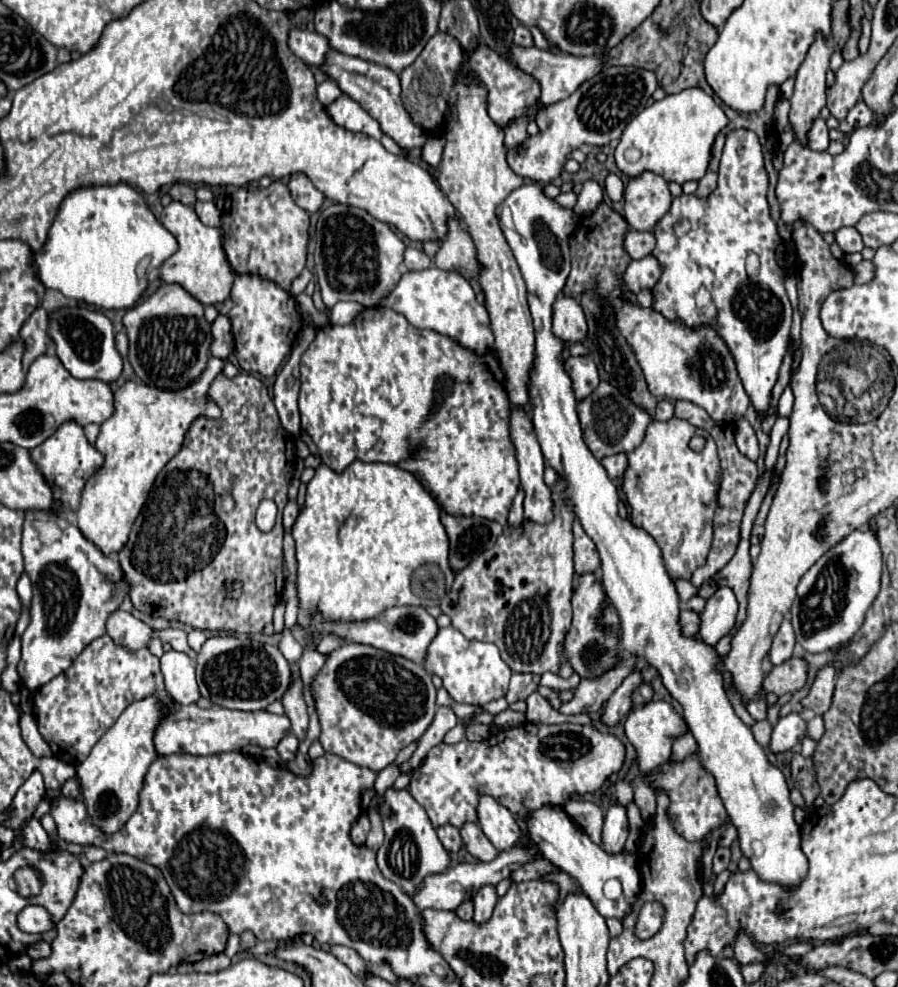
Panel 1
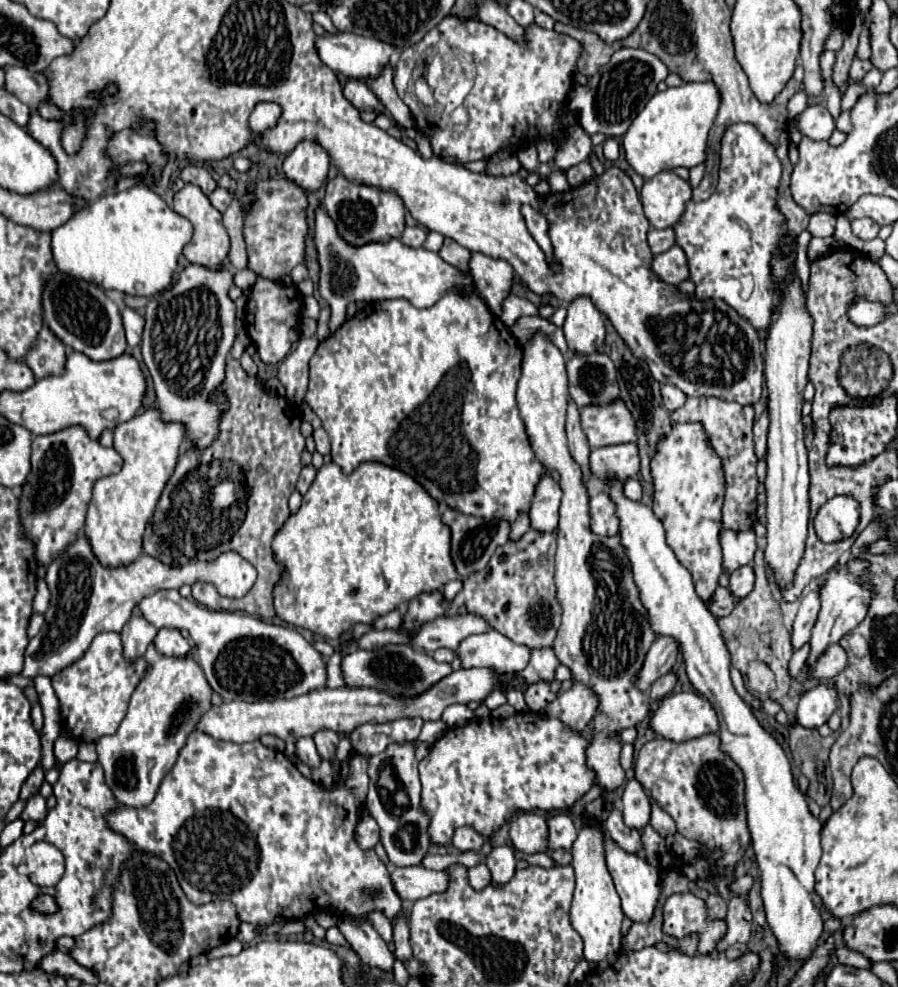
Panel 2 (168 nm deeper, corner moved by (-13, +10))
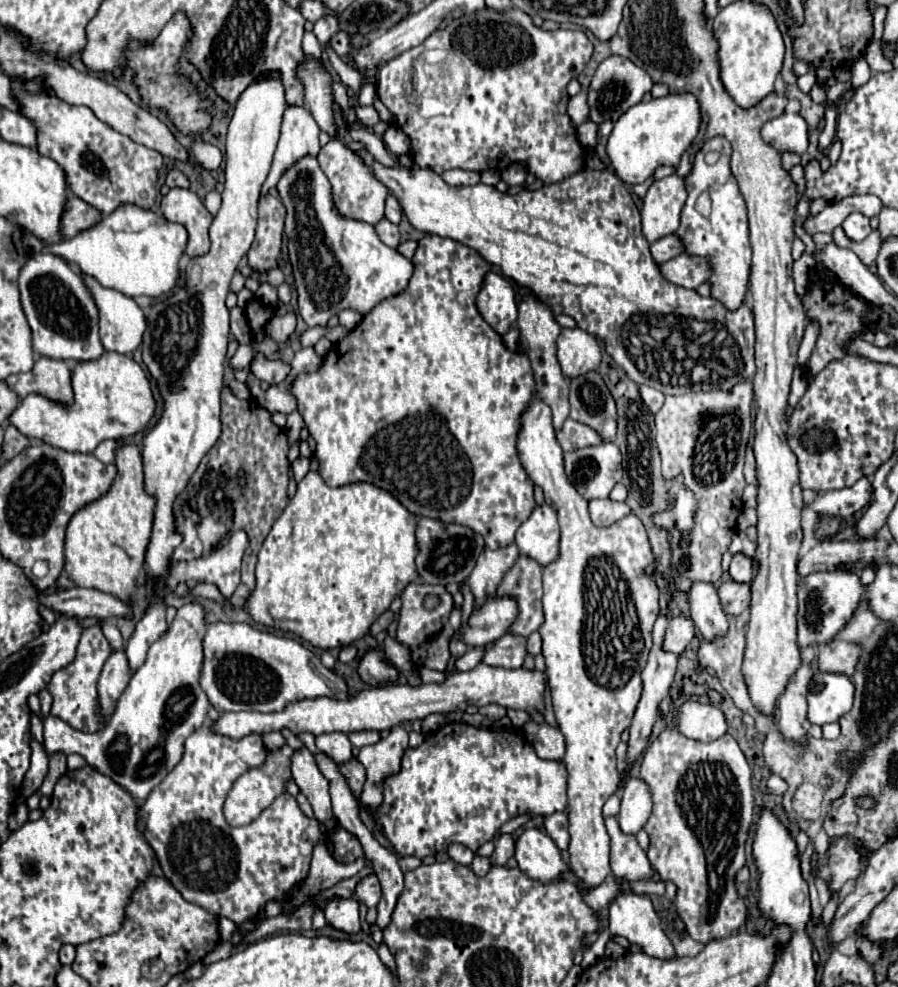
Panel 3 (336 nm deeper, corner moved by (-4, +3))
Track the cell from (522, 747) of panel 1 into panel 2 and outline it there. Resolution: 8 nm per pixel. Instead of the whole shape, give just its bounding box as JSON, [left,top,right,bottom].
[420,713,594,845]

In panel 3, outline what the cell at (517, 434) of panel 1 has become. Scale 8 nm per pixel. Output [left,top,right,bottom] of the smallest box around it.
[515,504,559,566]

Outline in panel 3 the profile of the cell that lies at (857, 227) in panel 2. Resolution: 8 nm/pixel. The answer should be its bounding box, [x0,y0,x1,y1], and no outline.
[843,212,871,242]

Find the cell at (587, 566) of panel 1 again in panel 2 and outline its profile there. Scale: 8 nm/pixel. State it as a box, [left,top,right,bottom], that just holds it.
[590,493,620,535]

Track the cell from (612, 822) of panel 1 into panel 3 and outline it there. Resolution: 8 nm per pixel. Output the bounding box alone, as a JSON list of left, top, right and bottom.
[619,778,651,834]

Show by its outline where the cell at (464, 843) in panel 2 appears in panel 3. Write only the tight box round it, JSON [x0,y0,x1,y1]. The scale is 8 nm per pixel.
[447,844,475,866]

